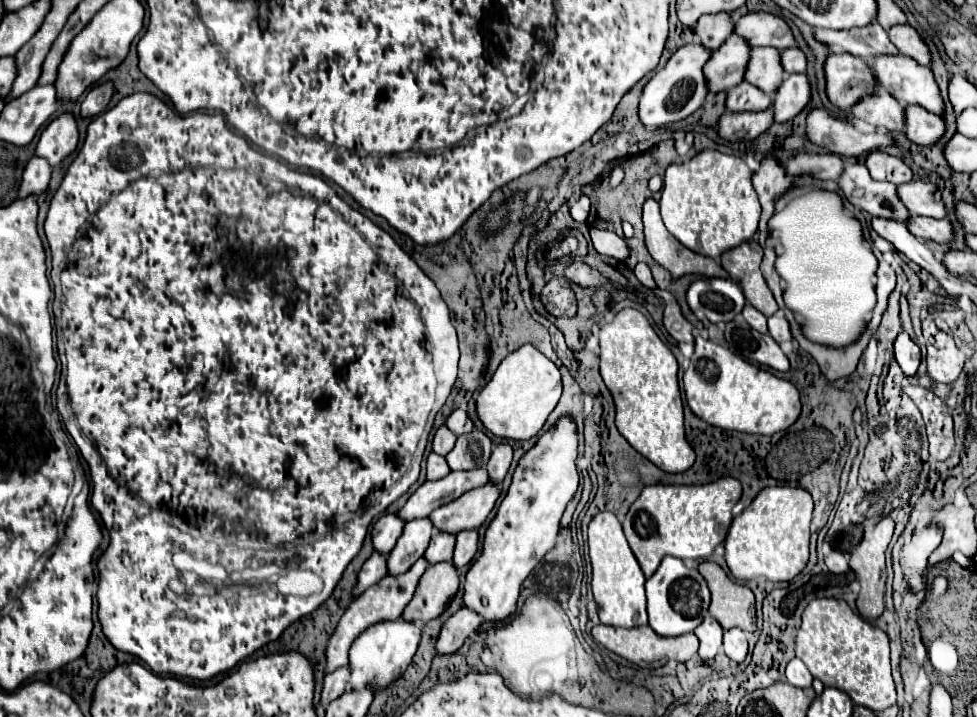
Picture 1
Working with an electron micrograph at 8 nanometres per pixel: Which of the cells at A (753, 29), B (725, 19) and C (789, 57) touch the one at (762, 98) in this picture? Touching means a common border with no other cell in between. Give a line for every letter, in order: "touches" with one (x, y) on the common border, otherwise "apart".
A: apart
B: apart
C: apart

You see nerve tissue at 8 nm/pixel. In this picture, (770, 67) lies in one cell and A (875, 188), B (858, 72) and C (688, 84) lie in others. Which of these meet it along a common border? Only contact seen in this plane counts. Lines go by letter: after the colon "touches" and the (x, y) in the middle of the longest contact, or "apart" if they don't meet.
A: apart
B: apart
C: apart

